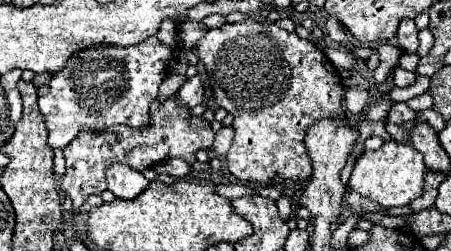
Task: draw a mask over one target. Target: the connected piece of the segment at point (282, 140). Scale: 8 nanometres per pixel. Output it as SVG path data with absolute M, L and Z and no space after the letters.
M285 19L283 25L279 23L257 23L257 21L241 21L241 23L227 23L219 29L207 29L207 33L199 39L199 43L195 45L195 55L199 55L199 65L201 65L201 71L203 75L207 77L207 83L211 85L213 89L213 95L215 95L215 101L227 111L233 115L233 129L235 129L235 137L233 137L233 145L227 153L227 169L231 175L235 175L237 179L241 179L243 183L271 183L273 179L281 179L281 181L307 181L311 177L311 159L307 155L307 149L305 149L305 143L303 143L303 137L309 129L309 125L313 125L315 121L323 119L323 117L337 117L339 115L345 115L343 113L343 95L345 95L345 85L343 85L343 79L339 77L337 69L331 65L331 61L327 61L327 55L311 41L307 39L301 39L297 33L295 33L295 23L291 19Z

